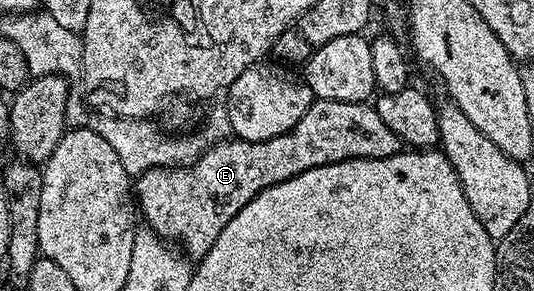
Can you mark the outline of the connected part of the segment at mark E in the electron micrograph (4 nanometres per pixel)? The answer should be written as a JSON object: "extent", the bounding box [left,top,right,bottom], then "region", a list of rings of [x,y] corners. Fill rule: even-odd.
{"extent":[135,99,402,263],"region":[[[320,99],[312,103],[306,104],[304,115],[286,133],[255,141],[221,141],[218,145],[210,144],[194,161],[183,165],[163,165],[143,171],[135,179],[135,197],[139,202],[140,216],[141,213],[145,216],[144,224],[158,237],[176,243],[180,252],[190,262],[196,263],[207,255],[207,251],[211,251],[215,239],[219,239],[219,231],[223,231],[223,227],[227,227],[227,223],[231,223],[231,219],[235,219],[235,215],[239,215],[239,211],[243,211],[243,207],[251,203],[251,199],[255,199],[255,195],[259,195],[267,187],[283,183],[315,167],[351,159],[383,159],[402,152],[401,140],[397,138],[395,131],[391,131],[391,127],[387,127],[387,123],[383,123],[383,119],[379,119],[372,104]]]}

